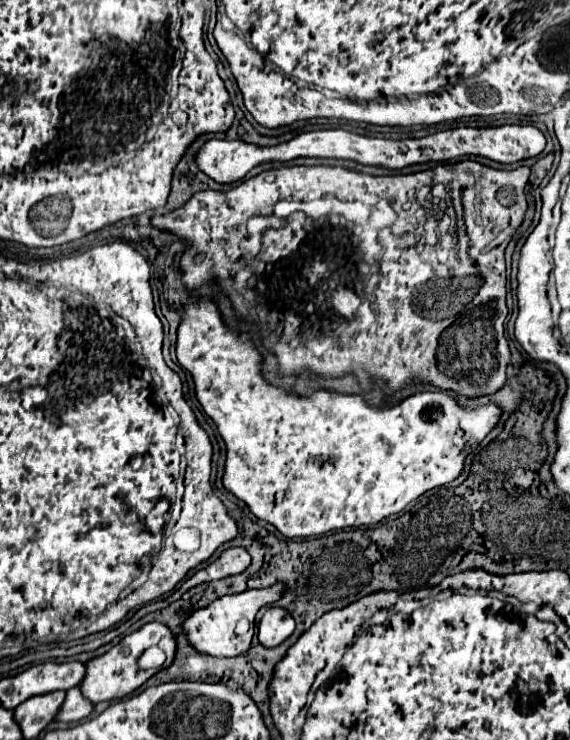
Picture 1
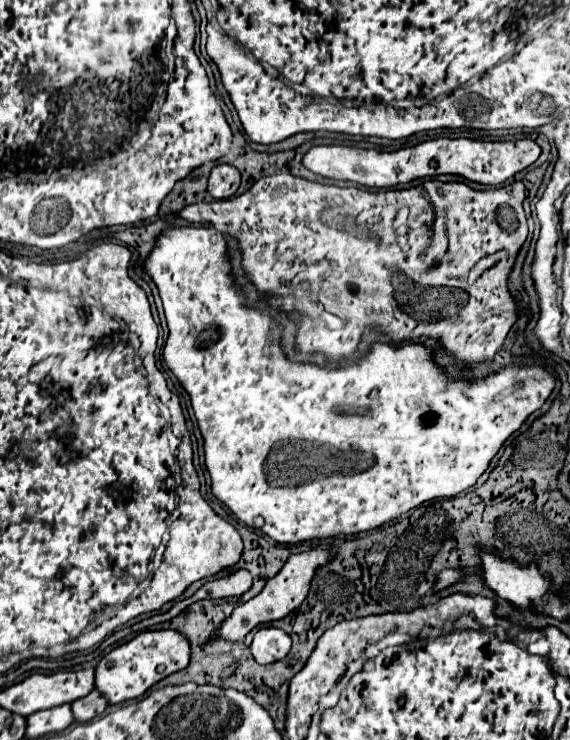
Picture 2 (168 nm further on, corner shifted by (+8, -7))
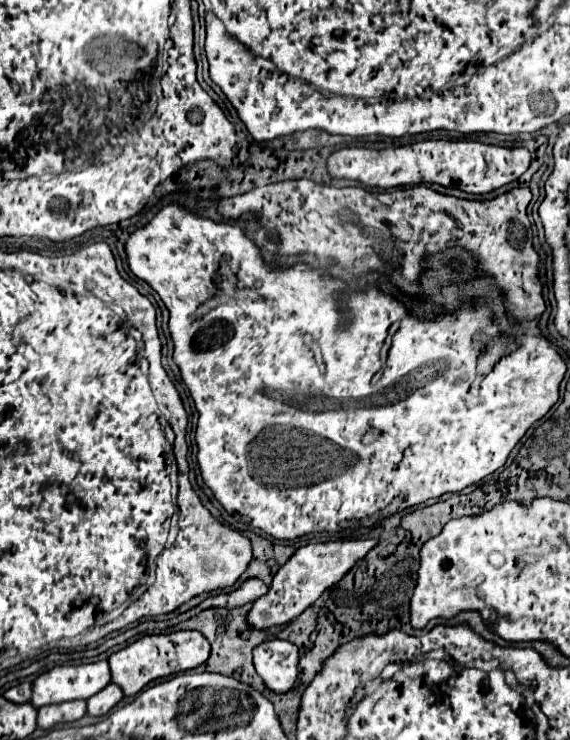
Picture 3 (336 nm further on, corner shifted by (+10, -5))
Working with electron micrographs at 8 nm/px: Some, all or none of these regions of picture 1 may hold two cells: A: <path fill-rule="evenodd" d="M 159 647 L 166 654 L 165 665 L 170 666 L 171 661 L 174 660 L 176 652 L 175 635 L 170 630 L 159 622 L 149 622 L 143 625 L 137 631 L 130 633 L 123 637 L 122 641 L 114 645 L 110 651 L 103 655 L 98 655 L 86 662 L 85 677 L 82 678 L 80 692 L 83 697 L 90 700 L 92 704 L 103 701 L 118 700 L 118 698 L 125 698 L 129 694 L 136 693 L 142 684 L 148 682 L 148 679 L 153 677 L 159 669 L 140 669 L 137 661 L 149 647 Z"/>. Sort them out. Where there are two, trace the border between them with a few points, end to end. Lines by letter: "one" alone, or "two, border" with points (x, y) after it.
A: one

